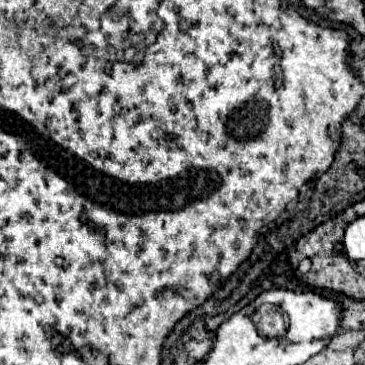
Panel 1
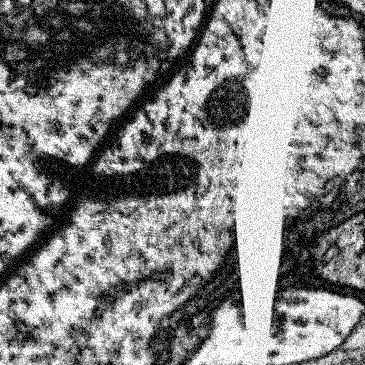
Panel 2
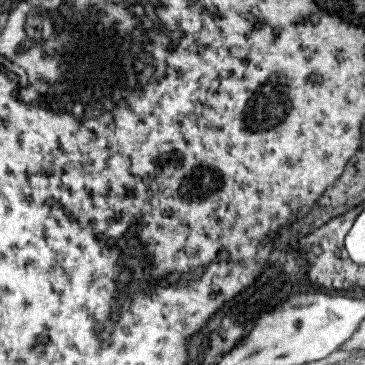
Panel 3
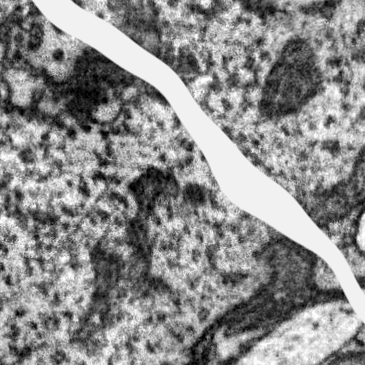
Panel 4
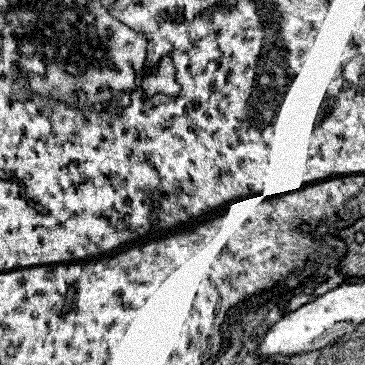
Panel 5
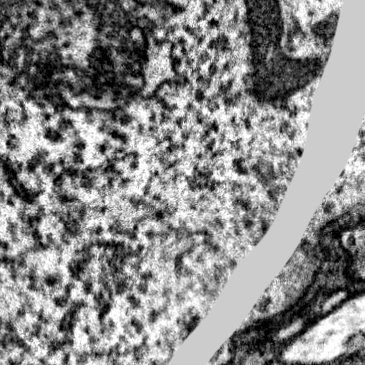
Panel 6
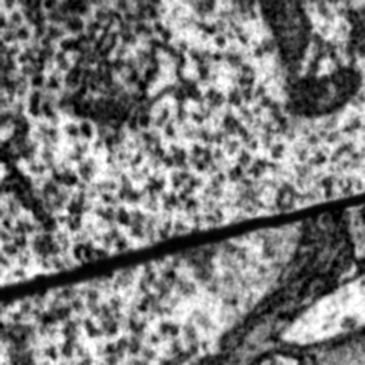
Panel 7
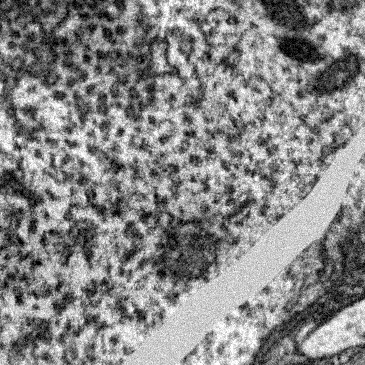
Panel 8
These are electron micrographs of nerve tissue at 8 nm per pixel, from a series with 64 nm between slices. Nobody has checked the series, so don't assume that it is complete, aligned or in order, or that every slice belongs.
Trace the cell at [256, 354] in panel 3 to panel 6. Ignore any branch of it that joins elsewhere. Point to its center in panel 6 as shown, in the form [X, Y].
[356, 323]

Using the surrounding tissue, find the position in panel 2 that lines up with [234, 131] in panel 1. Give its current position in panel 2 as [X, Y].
[206, 121]

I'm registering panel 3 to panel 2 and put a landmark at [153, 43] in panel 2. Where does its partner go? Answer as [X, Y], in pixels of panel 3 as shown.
[142, 33]

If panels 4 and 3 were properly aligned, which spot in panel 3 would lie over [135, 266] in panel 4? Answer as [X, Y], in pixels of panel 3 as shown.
[142, 259]

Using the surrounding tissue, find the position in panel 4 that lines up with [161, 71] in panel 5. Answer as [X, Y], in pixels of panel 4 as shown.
[178, 58]

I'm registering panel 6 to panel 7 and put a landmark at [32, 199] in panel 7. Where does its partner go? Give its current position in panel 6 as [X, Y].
[10, 176]

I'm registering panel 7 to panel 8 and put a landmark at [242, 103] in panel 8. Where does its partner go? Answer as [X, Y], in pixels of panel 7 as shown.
[252, 119]

